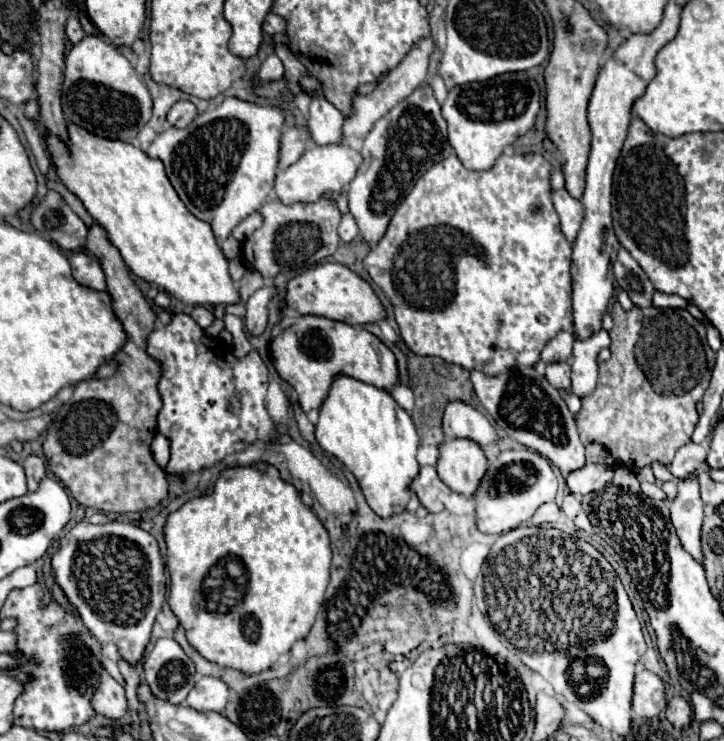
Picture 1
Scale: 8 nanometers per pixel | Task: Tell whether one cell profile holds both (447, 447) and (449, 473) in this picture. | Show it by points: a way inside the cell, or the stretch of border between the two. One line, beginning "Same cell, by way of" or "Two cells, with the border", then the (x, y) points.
Same cell, by way of (450, 460)

